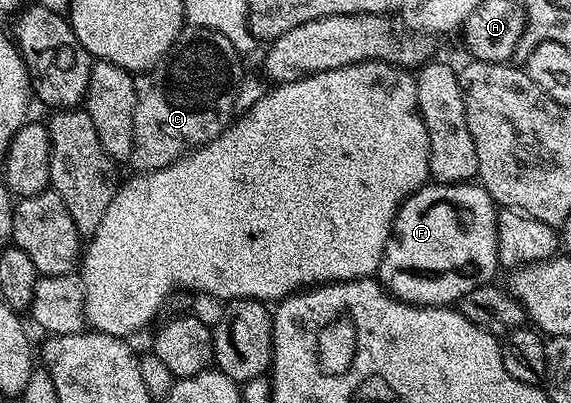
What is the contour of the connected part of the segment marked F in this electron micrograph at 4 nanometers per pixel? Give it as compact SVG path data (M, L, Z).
M427 182L413 195L409 195L398 208L394 230L386 242L384 257L380 261L376 278L383 288L403 303L420 307L445 307L457 304L472 289L489 284L500 271L498 262L498 212L493 197L477 182Z

